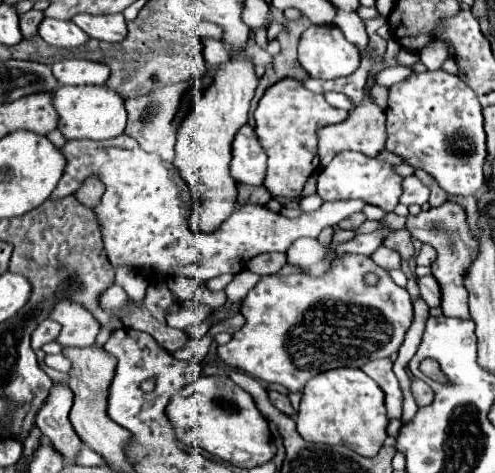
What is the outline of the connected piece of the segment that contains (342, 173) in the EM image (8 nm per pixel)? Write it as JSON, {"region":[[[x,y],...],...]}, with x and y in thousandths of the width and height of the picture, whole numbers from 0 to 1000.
{"region":[[[693,319],[685,323],[648,366],[640,378],[640,412],[653,425],[685,425],[685,421],[733,421],[737,429],[766,433],[778,446],[794,446],[806,429],[810,408],[810,378],[786,345],[737,332],[733,323]]]}

